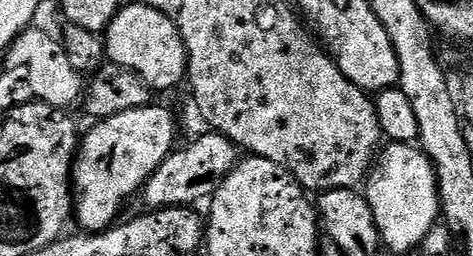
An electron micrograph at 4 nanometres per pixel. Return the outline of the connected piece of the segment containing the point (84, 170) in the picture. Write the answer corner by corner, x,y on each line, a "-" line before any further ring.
158,106
116,113
116,117
95,122
94,128
81,136
72,168
72,183
77,194
78,191
82,194
82,204
76,207
76,219
82,222
83,232
107,231
115,226
126,198
137,196
152,172
175,150
174,115
168,108

